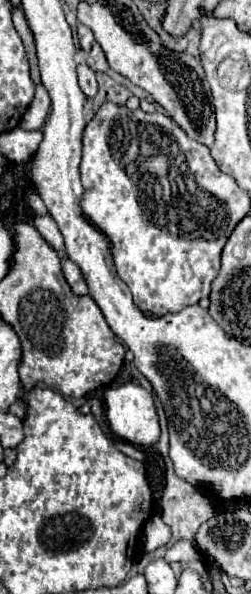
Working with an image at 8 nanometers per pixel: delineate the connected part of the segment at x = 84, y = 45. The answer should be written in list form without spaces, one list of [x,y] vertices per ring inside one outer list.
[[[79,25],[79,45],[81,45],[81,49],[85,51],[85,53],[89,53],[89,49],[91,49],[91,45],[93,45],[93,33],[91,33],[91,29],[89,27],[85,27],[85,25]]]

